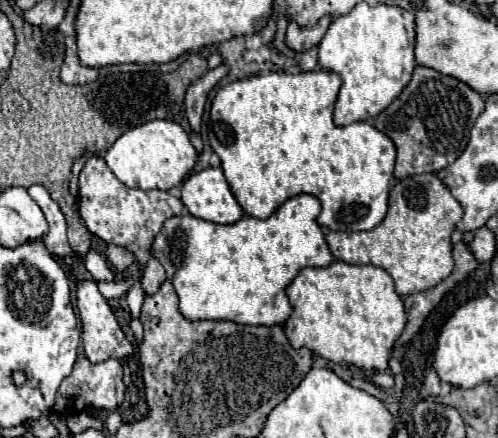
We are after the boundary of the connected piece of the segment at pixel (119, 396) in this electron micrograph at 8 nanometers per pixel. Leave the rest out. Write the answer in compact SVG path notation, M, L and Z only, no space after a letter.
M86 358L74 364L72 374L62 382L60 394L76 398L76 408L88 404L104 410L116 410L124 402L126 386L122 380L122 364L114 358L102 364L90 364Z

